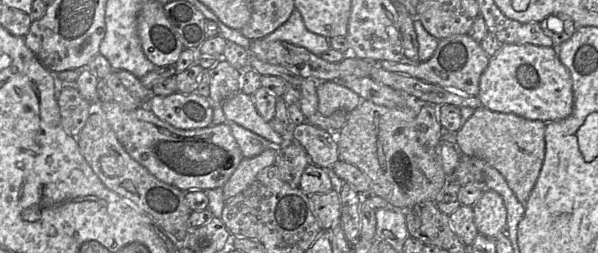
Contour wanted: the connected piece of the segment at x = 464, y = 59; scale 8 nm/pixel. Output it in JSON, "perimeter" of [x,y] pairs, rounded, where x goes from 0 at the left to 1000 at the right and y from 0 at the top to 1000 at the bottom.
{"perimeter":[[[783,134],[758,138],[734,158],[724,221],[711,245],[666,249],[645,237],[630,241],[637,265],[652,285],[686,300],[727,332],[749,356],[768,360],[786,379],[799,379],[806,289],[818,257],[819,225]]]}

